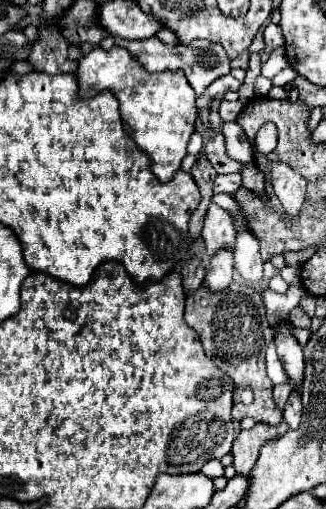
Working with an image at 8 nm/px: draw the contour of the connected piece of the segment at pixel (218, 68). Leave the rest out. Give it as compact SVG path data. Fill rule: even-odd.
M105 38L101 40L101 48L109 50L113 46L123 46L127 48L133 56L139 58L139 62L149 70L149 72L165 72L165 70L183 70L191 88L195 90L197 96L201 96L207 86L211 82L215 82L217 78L229 74L229 58L227 52L223 50L223 46L215 44L215 42L207 42L207 40L195 40L189 44L177 44L177 46L167 46L163 44L159 38L147 38L147 40L119 40L119 38Z

